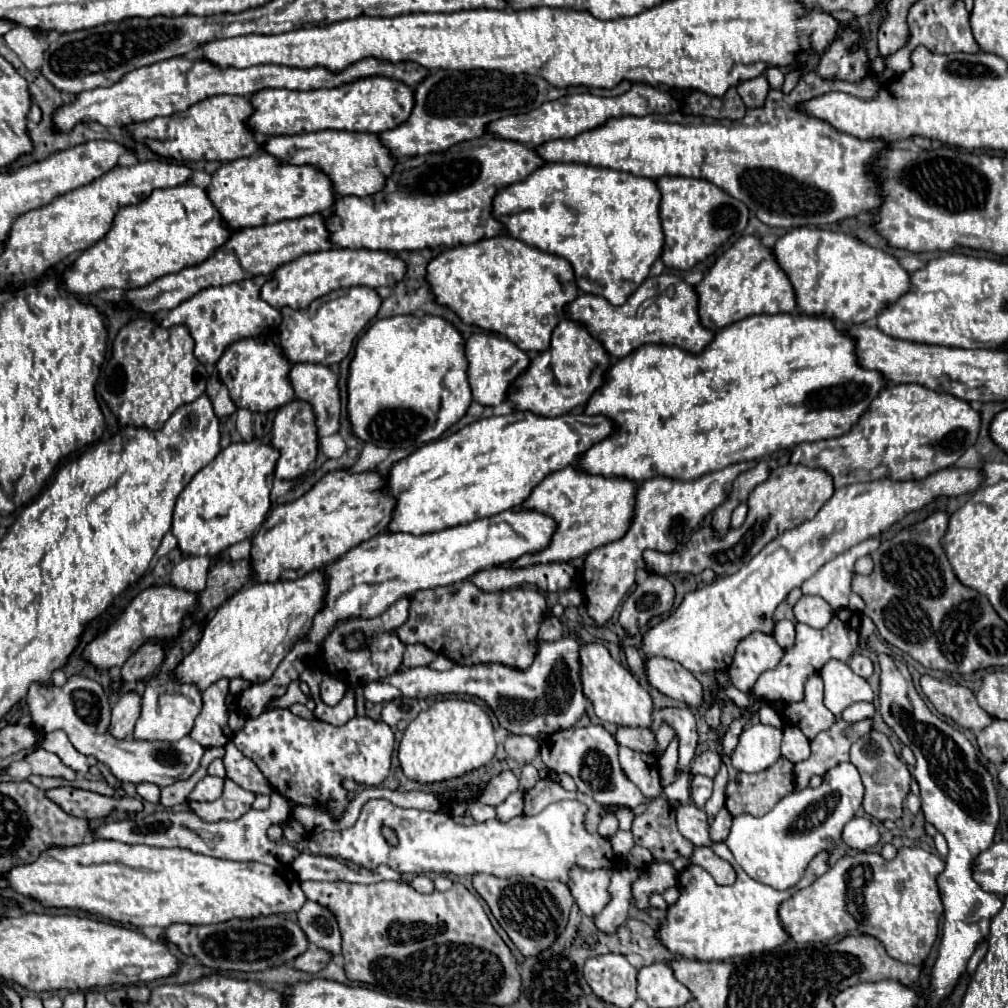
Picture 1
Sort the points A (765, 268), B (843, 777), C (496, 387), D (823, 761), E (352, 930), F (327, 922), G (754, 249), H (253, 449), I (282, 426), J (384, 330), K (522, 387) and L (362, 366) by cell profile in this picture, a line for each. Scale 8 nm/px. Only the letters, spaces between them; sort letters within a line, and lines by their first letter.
A G
B
C
D
E
F
H
I
J L
K

